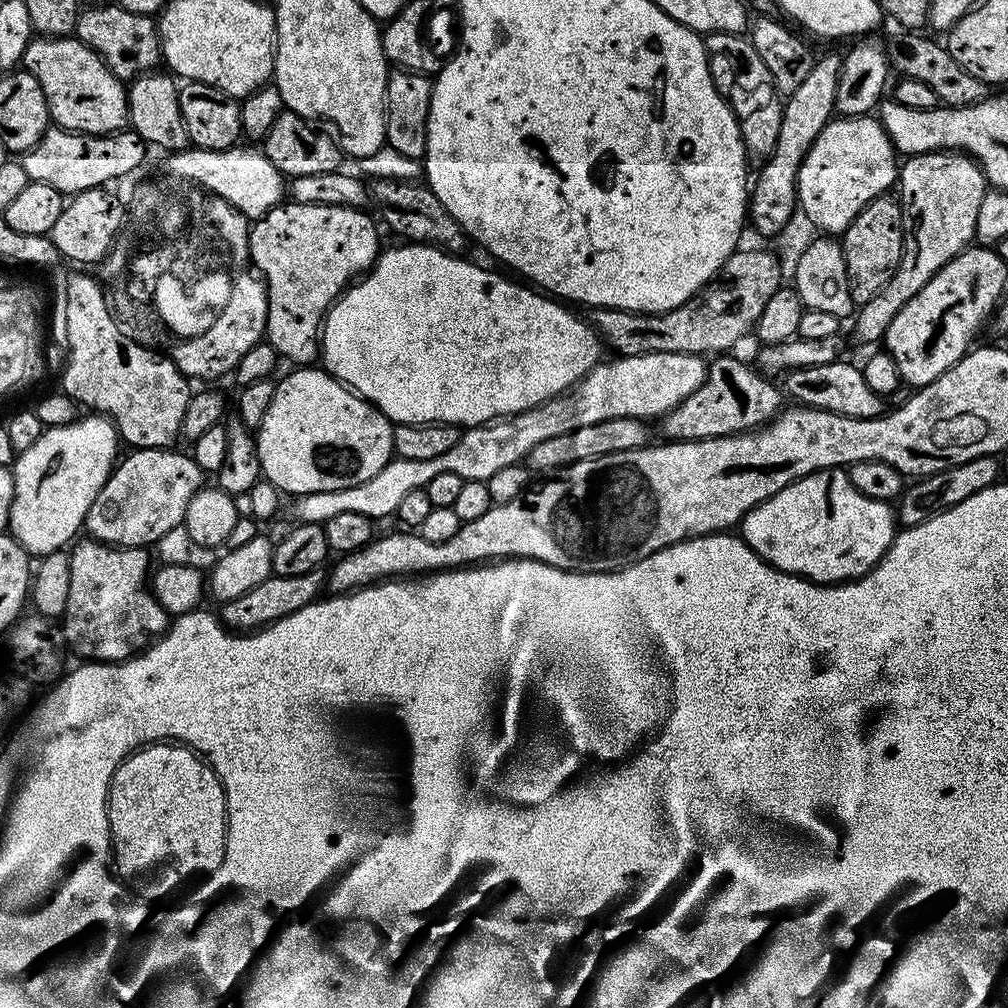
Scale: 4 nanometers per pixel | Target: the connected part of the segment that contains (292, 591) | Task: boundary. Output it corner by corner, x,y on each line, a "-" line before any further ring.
276,576
270,582
262,582
262,586
233,591
231,593
233,596
228,596
225,600
223,598
215,605
215,627
222,628
226,632
225,635
231,636
232,634
231,637
236,640
267,635
272,628
293,616
295,612
299,612
309,603
314,588
311,583
308,585
307,582
308,580
303,576

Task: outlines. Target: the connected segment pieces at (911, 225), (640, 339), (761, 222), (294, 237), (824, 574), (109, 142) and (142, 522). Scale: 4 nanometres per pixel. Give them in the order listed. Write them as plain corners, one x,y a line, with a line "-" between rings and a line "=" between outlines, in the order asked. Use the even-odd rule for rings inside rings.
941,150
907,157
898,168
899,188
898,199
904,227
902,258
890,282
886,282
886,286
882,286
882,290
878,290
878,294
874,294
870,302
859,305
855,313
856,325
853,326
852,332
860,344
879,345
884,339
890,322
894,322
894,314
898,314
898,310
902,310
902,306
906,306
906,302
910,302
910,298
914,298
914,294
918,294
918,290
922,290
922,286
926,286
926,282
930,282
930,278
934,278
934,274
938,274
942,266
946,266
946,262
950,262
973,243
976,234
974,222
978,222
978,209
982,206
986,181
984,171
971,156
955,150
=
748,248
743,252
743,250
737,250
728,257
728,261
723,264
720,271
696,293
695,296
691,296
685,304
678,306
674,310
669,312
627,312
626,310
618,310
617,308
592,308
590,314
590,324
591,327
595,328
601,341
605,345
608,344
613,348
613,353
619,354
620,356
641,356
642,354
690,354
691,356
698,356
701,358
711,357
713,354
724,354
732,348
744,335
751,333
755,329
758,318
762,314
762,310
766,310
766,302
770,302
770,298
774,298
776,291
781,288
782,280
780,280
780,260
772,252
759,252
756,248
=
832,52
829,56
813,59
810,74
798,85
798,90
783,101
778,126
778,142
774,146
774,154
755,173
754,183
750,188
750,224
764,236
772,236
780,232
792,220
792,215
798,212
798,197
796,194
796,175
804,156
810,146
822,134
822,130
833,119
836,112
836,94
838,78
840,77
841,53
=
303,206
304,208
288,208
285,212
281,210
273,211
259,221
254,232
254,244
262,255
268,259
268,264
272,267
270,271
270,311
268,313
268,334
271,347
277,348
279,352
288,359
289,365
296,370
315,369
322,360
324,350
322,348
322,336
326,332
328,322
332,316
332,304
342,301
356,286
361,287
369,279
368,275
375,270
381,262
384,254
384,236
380,233
381,225
375,220
367,220
364,216
350,214
349,212
339,212
333,208
317,208
315,206
=
839,468
811,472
809,476
795,480
790,486
778,490
778,494
751,508
738,525
743,543
767,564
779,572
815,580
817,584
842,584
866,575
884,557
897,531
898,520
893,505
887,500
866,498
866,494
854,490
847,471
=
53,130
30,157
30,172
39,183
53,184
65,194
99,184
116,186
119,185
119,180
130,179
147,164
148,148
150,149
148,137
136,130
101,140
=
136,448
132,452
105,479
90,506
84,527
107,541
158,541
185,521
195,501
194,496
202,486
204,474
199,464
184,452
167,448

